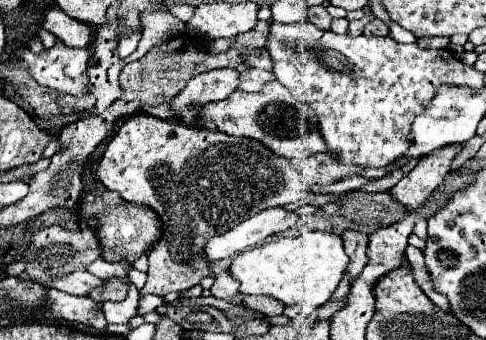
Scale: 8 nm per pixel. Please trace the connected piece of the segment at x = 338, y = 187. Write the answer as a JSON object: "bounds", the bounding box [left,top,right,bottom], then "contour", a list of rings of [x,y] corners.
{"bounds":[312,177,368,193],"contour":[[[348,177],[348,179],[342,179],[342,181],[330,183],[330,185],[314,185],[312,191],[314,193],[348,193],[348,191],[360,189],[366,183],[368,181],[364,177]]]}

